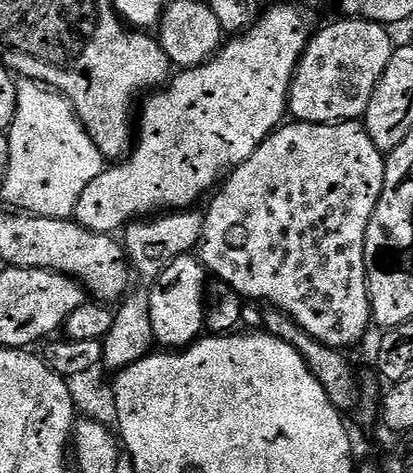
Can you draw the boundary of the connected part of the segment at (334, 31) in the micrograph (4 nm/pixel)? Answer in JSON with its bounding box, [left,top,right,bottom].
[287,18,395,124]

